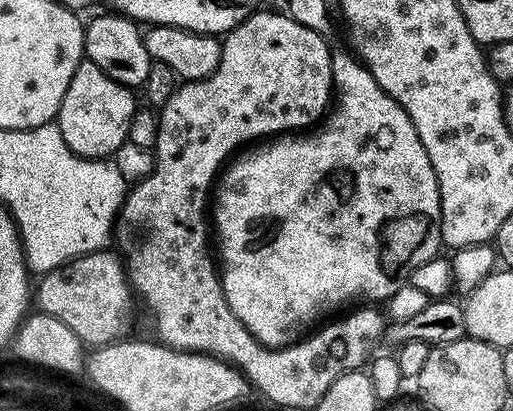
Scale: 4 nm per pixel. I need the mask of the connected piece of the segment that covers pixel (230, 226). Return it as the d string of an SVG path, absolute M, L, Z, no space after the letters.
M334 52L331 71L335 90L335 108L324 118L320 128L306 132L304 135L285 135L280 139L270 140L262 144L265 146L255 150L254 153L242 152L236 159L228 162L227 168L220 174L219 184L215 189L217 206L214 209L212 206L211 221L215 226L215 245L221 248L219 276L223 295L227 299L227 307L235 313L235 319L239 319L239 323L243 323L243 327L247 327L247 331L255 335L259 343L269 346L270 349L282 349L284 345L291 345L301 340L302 336L308 334L314 326L332 318L338 311L348 310L358 303L384 302L399 288L396 273L400 271L401 265L407 265L406 267L410 270L415 269L436 258L442 252L440 249L443 249L439 183L431 167L431 159L427 159L427 151L423 151L423 143L407 111L399 102L391 99L391 95L387 95L383 87L379 87L371 71L356 56L348 57L345 53Z

